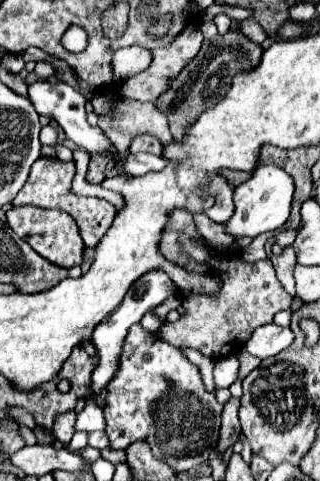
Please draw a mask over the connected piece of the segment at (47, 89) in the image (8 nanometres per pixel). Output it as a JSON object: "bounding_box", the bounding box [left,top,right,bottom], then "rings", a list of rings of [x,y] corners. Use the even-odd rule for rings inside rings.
{"bounding_box":[29,80,119,160],"rings":[[[37,80],[33,84],[29,84],[29,100],[33,102],[37,114],[41,116],[49,116],[51,120],[55,120],[65,136],[69,140],[73,140],[81,150],[89,152],[89,154],[103,154],[103,152],[109,152],[109,148],[115,152],[115,160],[119,158],[115,146],[111,144],[111,140],[103,134],[103,130],[99,126],[89,126],[87,120],[85,120],[85,98],[75,90],[71,88],[69,84],[63,84],[63,82],[49,82],[49,80]]]}

